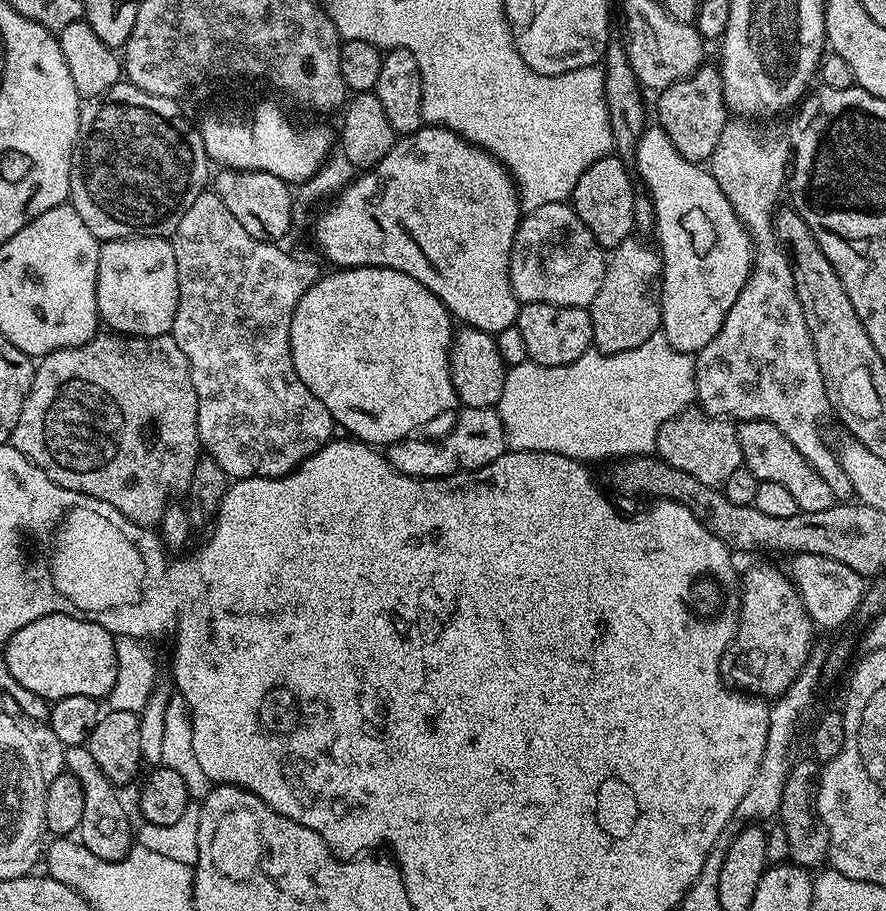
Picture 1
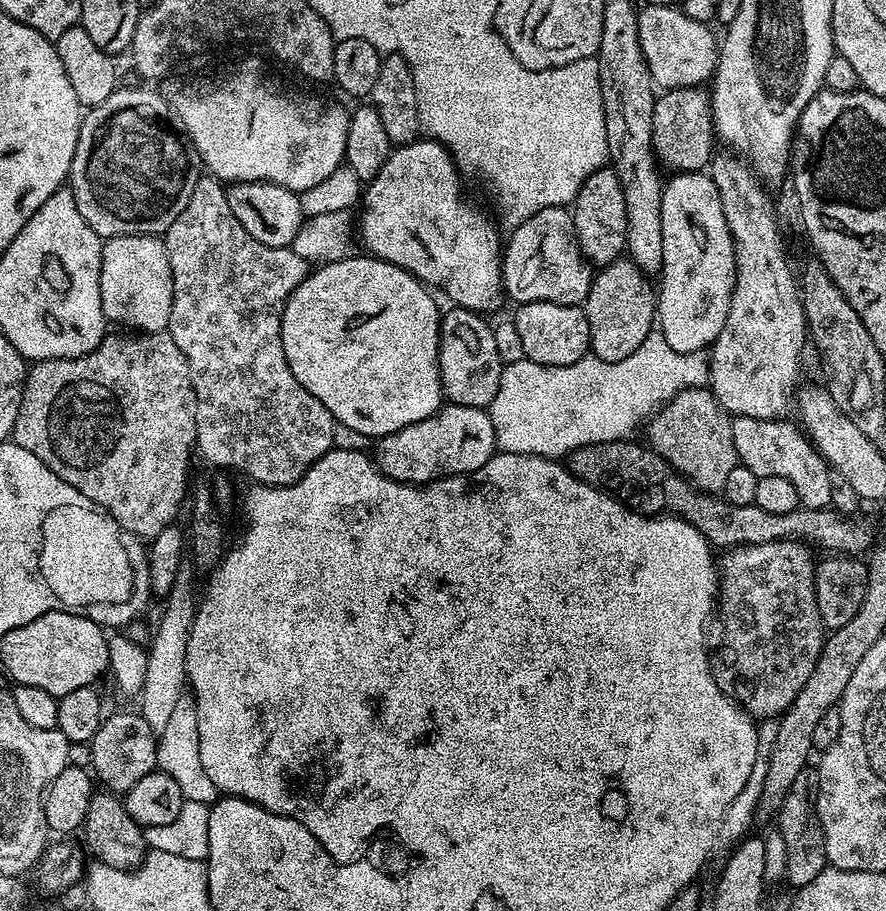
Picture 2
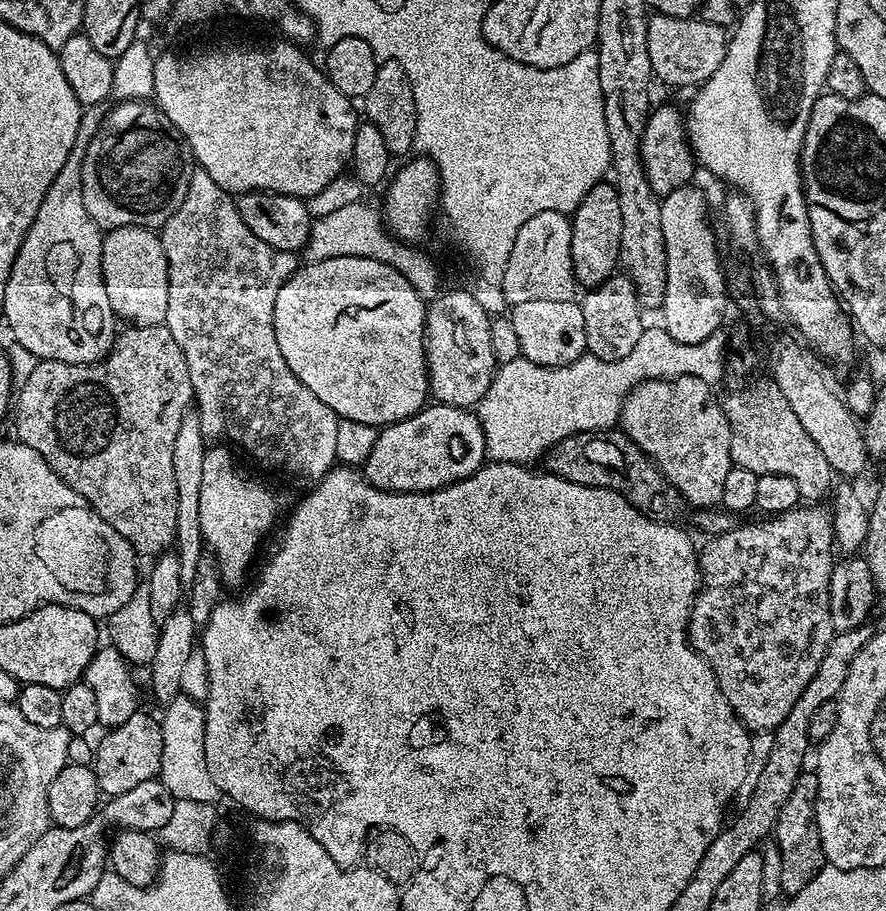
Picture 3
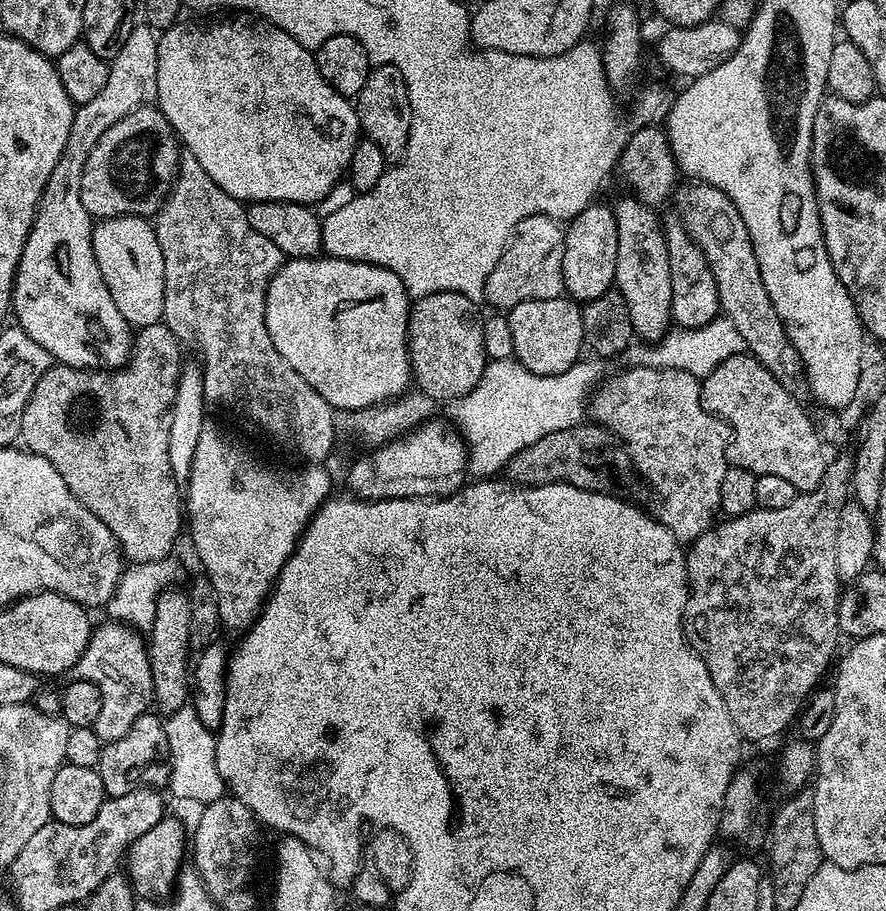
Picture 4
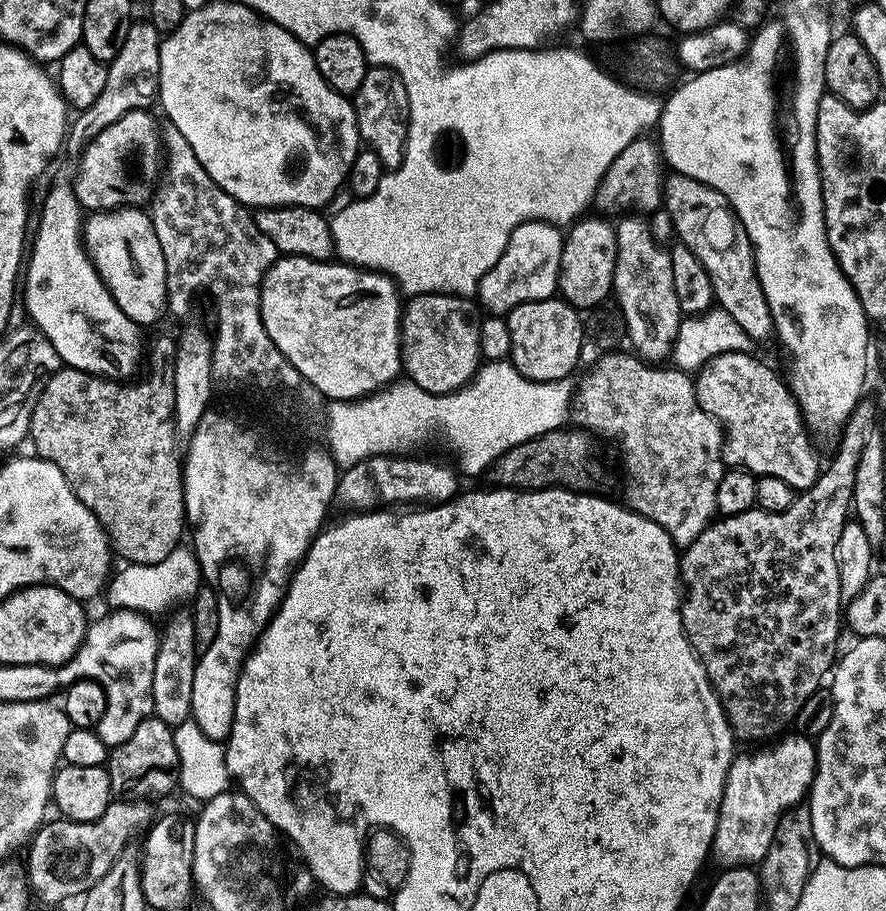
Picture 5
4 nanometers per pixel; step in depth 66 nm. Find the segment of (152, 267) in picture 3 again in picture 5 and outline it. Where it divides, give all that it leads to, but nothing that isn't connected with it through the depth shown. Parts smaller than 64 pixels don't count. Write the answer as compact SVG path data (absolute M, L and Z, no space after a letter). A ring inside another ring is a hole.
M125 206L111 210L96 210L92 216L83 221L82 243L85 252L92 260L96 273L102 282L112 291L114 302L129 316L134 323L141 326L152 324L160 315L165 315L168 302L166 290L166 262L162 258L162 246L158 246L158 234L152 225L151 215L136 206Z

